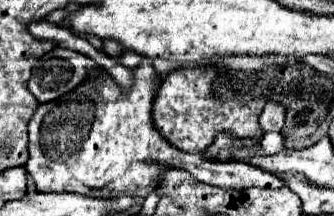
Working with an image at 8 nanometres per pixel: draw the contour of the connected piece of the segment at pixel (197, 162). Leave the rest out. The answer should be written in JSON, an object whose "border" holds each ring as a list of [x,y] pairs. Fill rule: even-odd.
{"border":[[[150,59],[134,69],[134,85],[130,93],[122,93],[116,81],[102,71],[98,79],[90,79],[68,95],[38,105],[30,119],[30,159],[26,171],[32,175],[40,193],[78,193],[86,197],[116,197],[130,193],[144,199],[158,187],[162,169],[186,169],[194,179],[220,189],[246,189],[284,185],[276,175],[266,173],[242,161],[210,161],[198,153],[174,149],[152,125],[156,71]]]}

